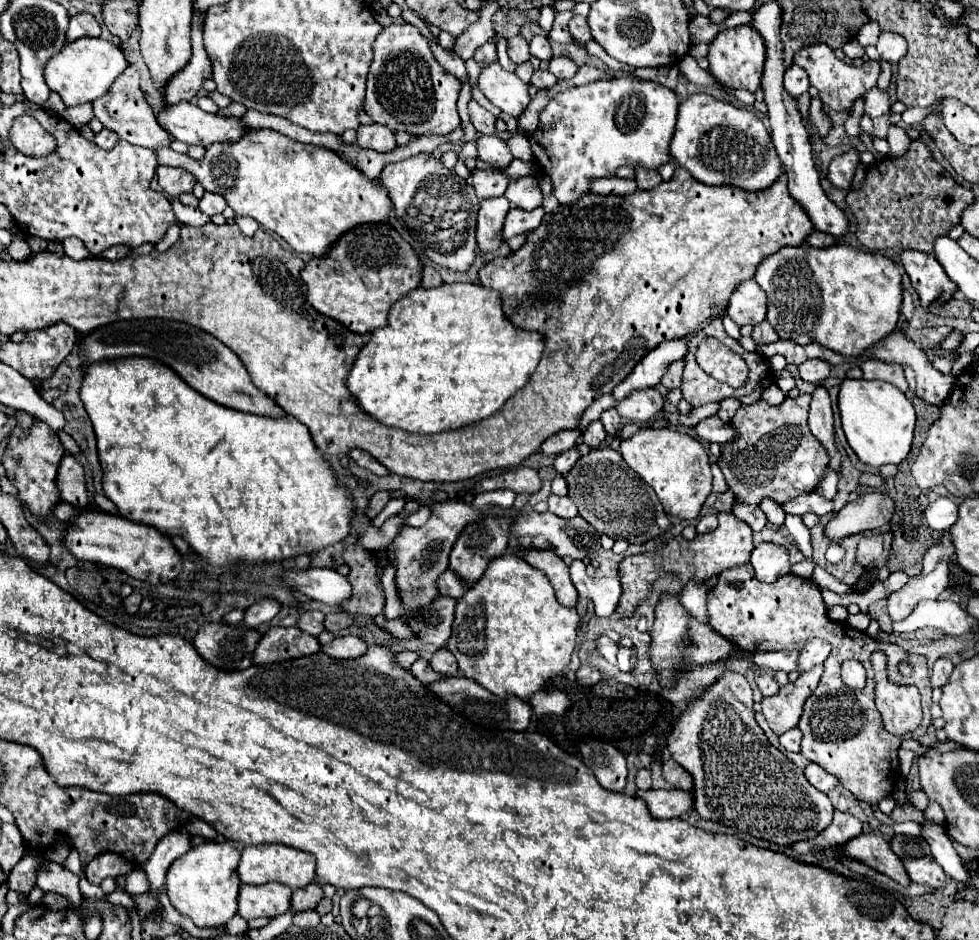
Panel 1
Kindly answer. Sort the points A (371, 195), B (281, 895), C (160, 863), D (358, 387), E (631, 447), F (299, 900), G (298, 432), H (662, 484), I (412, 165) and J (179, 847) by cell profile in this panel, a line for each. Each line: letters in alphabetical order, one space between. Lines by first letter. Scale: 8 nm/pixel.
A
B
C J
D
E H
F
G
I

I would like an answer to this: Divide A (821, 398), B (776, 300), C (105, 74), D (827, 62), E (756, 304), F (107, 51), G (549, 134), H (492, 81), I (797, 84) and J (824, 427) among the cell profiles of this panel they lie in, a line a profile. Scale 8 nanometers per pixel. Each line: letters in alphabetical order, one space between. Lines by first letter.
A J
B
C F
D
E
G
H
I

